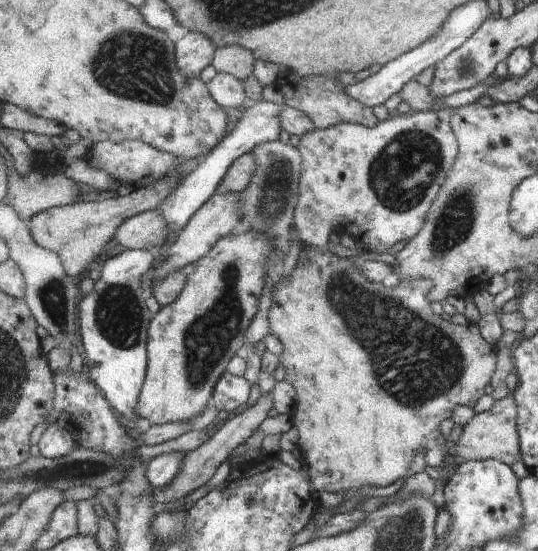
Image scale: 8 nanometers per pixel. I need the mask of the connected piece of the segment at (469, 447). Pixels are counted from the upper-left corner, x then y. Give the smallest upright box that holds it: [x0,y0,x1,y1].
[434,392,520,466]

